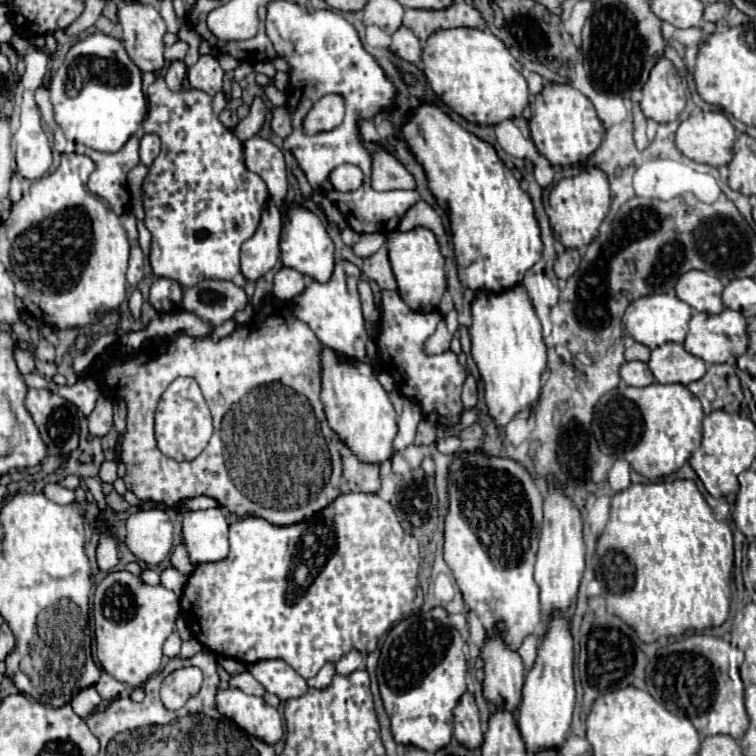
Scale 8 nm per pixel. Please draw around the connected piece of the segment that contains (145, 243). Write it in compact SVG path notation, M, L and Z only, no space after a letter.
M137 220L137 230L139 230L139 246L145 254L149 254L149 244L151 244L151 234L145 228L145 224L141 220Z

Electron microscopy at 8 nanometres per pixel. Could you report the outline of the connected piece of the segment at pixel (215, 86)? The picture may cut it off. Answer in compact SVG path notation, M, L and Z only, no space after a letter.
M207 54L207 56L201 56L197 60L197 64L187 68L187 80L189 80L191 88L203 90L203 92L215 96L223 86L223 70L221 70L219 62L215 60L215 56Z

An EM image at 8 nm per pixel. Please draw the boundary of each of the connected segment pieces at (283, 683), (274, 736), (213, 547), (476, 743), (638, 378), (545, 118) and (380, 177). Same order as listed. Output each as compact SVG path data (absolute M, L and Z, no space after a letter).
M265 660L251 664L247 670L265 686L267 692L279 696L281 702L289 698L297 698L307 692L305 678L299 676L287 662Z
M227 688L217 692L215 702L221 714L263 742L275 744L283 736L283 724L277 708L269 706L263 698L245 694L237 688Z
M221 508L183 512L183 542L191 562L219 562L229 554L227 520Z
M465 694L453 710L453 736L467 750L475 752L483 744L483 732L479 726L479 712L473 694Z
M625 362L621 366L621 378L629 386L649 386L655 382L645 362Z
M549 84L537 96L531 98L529 130L535 148L553 166L571 166L585 162L603 140L603 124L595 114L589 98L585 98L571 84Z
M377 148L373 152L373 188L405 188L415 190L415 178L409 170L391 154Z

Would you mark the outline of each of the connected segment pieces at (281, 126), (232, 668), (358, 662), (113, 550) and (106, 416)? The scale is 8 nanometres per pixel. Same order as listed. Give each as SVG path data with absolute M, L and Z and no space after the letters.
M276 107L273 111L273 117L271 121L272 130L282 138L289 136L292 132L292 127L286 107Z
M217 656L217 662L229 672L229 674L239 674L245 670L245 666L233 658L225 658L225 656Z
M351 650L349 654L345 654L345 656L335 664L337 674L341 674L341 676L349 676L351 672L355 672L355 670L359 670L359 668L363 668L363 666L365 666L365 656L363 656L361 652L357 652L357 650Z
M105 532L99 540L99 546L97 546L97 564L99 564L99 570L103 572L109 572L115 568L115 564L119 562L119 556L117 556L117 546L115 546L115 540Z
M99 396L95 410L89 414L89 432L93 436L105 436L113 426L113 406L107 396Z

